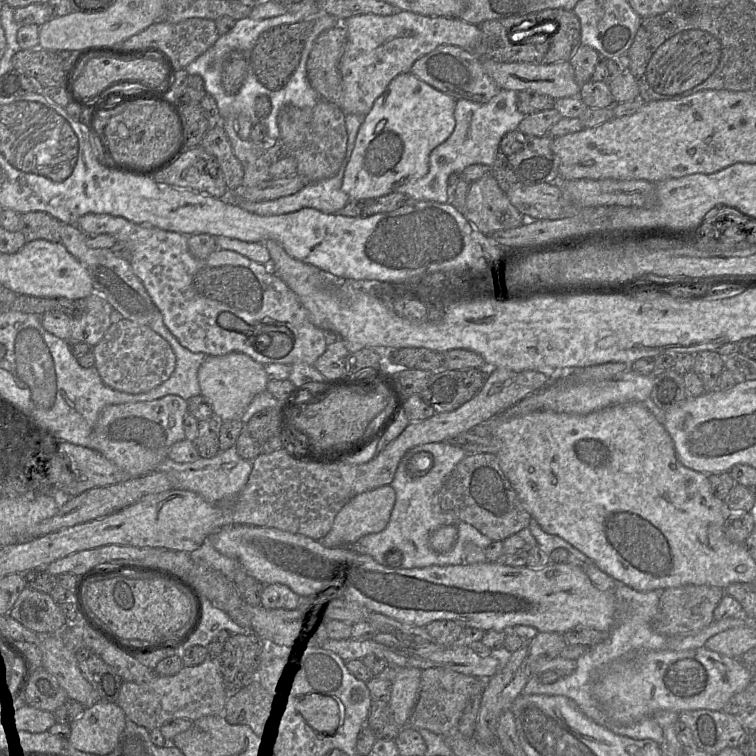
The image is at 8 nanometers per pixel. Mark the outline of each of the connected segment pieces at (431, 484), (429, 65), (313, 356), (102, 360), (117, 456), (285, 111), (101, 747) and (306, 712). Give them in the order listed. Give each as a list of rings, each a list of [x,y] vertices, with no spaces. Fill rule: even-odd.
[[[447,441],[433,442],[417,445],[409,449],[402,457],[395,472],[392,488],[396,493],[396,500],[391,512],[388,525],[378,533],[368,534],[358,540],[356,550],[371,556],[376,562],[386,566],[386,555],[392,550],[397,550],[402,555],[400,568],[424,568],[428,566],[448,566],[464,564],[464,546],[472,542],[481,549],[485,549],[492,540],[482,534],[472,525],[458,520],[453,515],[444,512],[438,504],[438,492],[446,478],[451,474],[456,465],[468,453],[459,446]],[[419,452],[428,452],[432,455],[431,468],[421,476],[414,476],[408,471],[408,461]],[[455,525],[458,536],[453,548],[446,553],[438,553],[429,545],[431,533],[441,526]]]
[[[441,45],[422,56],[413,64],[411,71],[416,77],[436,90],[453,97],[475,103],[487,103],[501,90],[485,72],[481,59],[472,52],[458,46]]]
[[[109,214],[83,215],[76,226],[86,235],[111,234],[117,242],[128,246],[131,250],[129,263],[162,314],[165,325],[178,342],[193,353],[221,356],[238,352],[263,365],[305,363],[313,366],[328,346],[324,331],[310,321],[297,295],[267,265],[222,249],[217,249],[205,259],[197,259],[189,251],[186,235],[151,224],[136,224]]]
[[[126,319],[113,323],[92,351],[95,368],[104,384],[132,394],[148,392],[165,382],[176,364],[175,354],[164,338],[151,328]]]
[[[177,395],[106,406],[95,424],[97,451],[129,476],[138,477],[155,471],[167,457],[170,447],[185,439],[183,428],[187,401]]]
[[[320,100],[312,108],[286,105],[278,114],[280,139],[286,146],[287,155],[297,164],[297,174],[305,182],[319,182],[334,177],[343,165],[347,151],[348,134],[346,114],[337,105]]]
[[[98,701],[70,724],[68,741],[79,751],[108,754],[116,747],[127,720],[117,703]]]
[[[319,696],[303,704],[301,714],[315,731],[332,735],[343,722],[344,707],[332,697]]]

